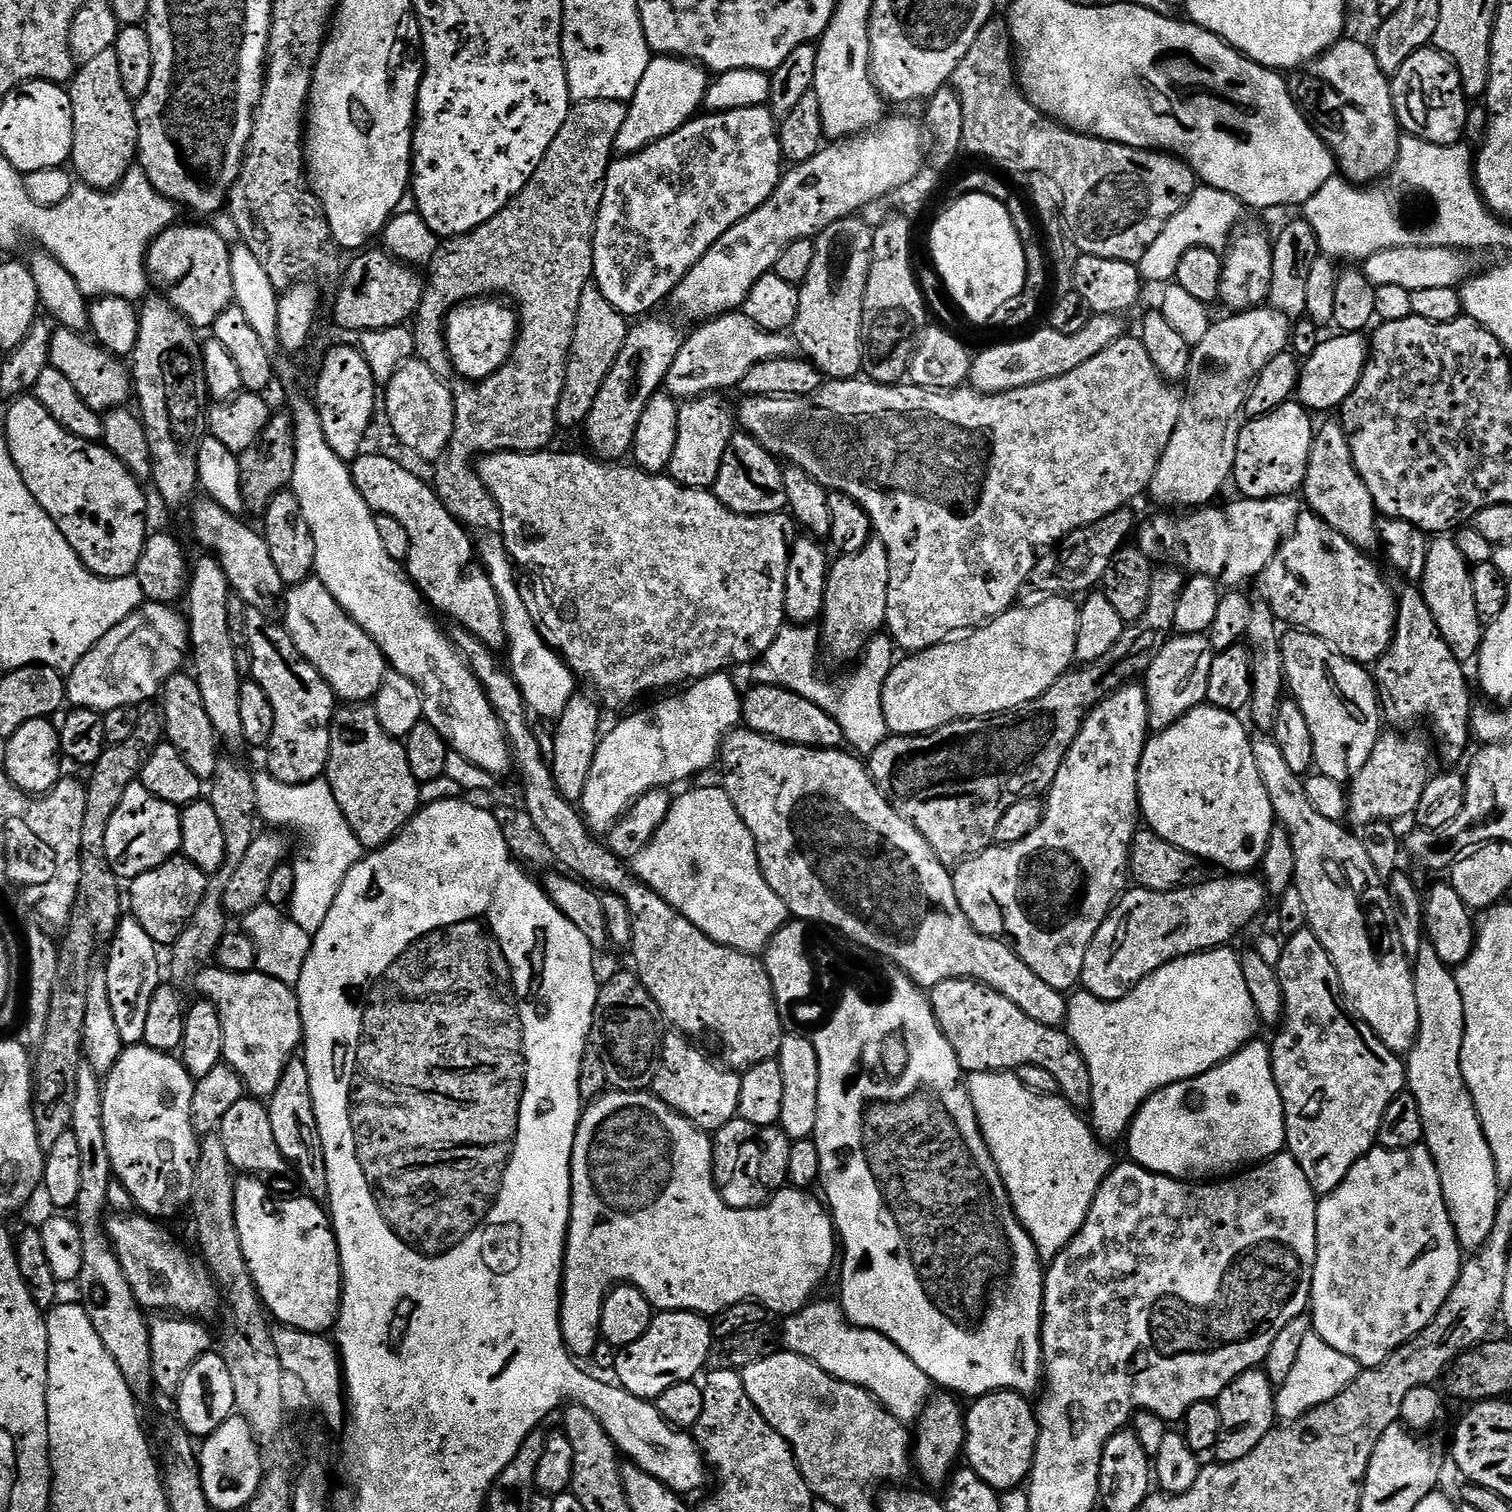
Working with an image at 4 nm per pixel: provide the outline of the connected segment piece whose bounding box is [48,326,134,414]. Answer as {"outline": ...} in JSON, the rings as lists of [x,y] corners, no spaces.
{"outline":[[[53,327],[52,337],[48,340],[48,363],[54,370],[59,370],[90,410],[98,413],[111,412],[113,408],[123,408],[134,396],[134,385],[127,367],[124,368],[117,357],[110,355],[95,340],[69,328]]]}

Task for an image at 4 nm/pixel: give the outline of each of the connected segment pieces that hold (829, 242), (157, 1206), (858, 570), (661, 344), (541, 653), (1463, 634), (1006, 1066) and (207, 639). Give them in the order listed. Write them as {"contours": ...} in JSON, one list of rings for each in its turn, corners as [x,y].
{"contours":[[[[856,216],[826,226],[815,237],[816,253],[810,274],[806,274],[803,284],[799,285],[800,301],[794,325],[797,349],[825,377],[833,380],[850,380],[861,375],[864,367],[864,339],[862,338],[862,316],[864,314],[864,291],[870,278],[870,262],[874,250],[874,228],[870,223]]],[[[143,1043],[125,1047],[108,1075],[103,1077],[102,1083],[102,1126],[106,1130],[106,1150],[110,1150],[113,1177],[126,1186],[133,1205],[143,1215],[149,1218],[174,1215],[180,1204],[168,1199],[179,1188],[191,1189],[192,1180],[196,1176],[198,1137],[190,1122],[190,1102],[196,1089],[192,1075],[175,1055],[159,1052]]],[[[873,538],[858,554],[837,555],[831,561],[824,595],[822,648],[836,660],[861,659],[872,637],[886,625],[886,598],[890,590],[890,554]]],[[[660,314],[637,319],[629,327],[622,354],[610,366],[610,374],[606,374],[602,390],[598,390],[598,398],[594,398],[594,406],[590,406],[588,419],[582,425],[582,432],[588,435],[592,447],[591,455],[605,462],[623,461],[631,453],[642,410],[646,410],[646,402],[650,402],[653,394],[661,391],[670,366],[674,366],[674,358],[678,358],[678,350],[684,345],[685,333],[680,332],[679,326],[656,315]]],[[[487,530],[481,531],[479,536],[474,544],[474,552],[484,573],[490,578],[490,586],[494,586],[498,594],[504,619],[507,667],[516,679],[516,685],[520,687],[529,713],[536,715],[537,712],[538,715],[545,716],[549,722],[555,721],[562,714],[562,710],[566,710],[566,702],[570,702],[570,698],[577,695],[577,677],[572,675],[572,669],[564,663],[560,653],[544,641],[534,618],[530,618],[530,610],[526,610],[526,602],[522,602],[516,565],[512,562],[512,555],[506,550],[504,537],[499,532]]],[[[1437,535],[1429,543],[1422,591],[1426,606],[1430,606],[1430,614],[1434,614],[1434,622],[1446,646],[1450,646],[1454,658],[1461,662],[1475,661],[1480,654],[1480,643],[1484,640],[1485,625],[1478,614],[1478,606],[1474,603],[1471,567],[1466,558],[1462,558],[1451,535]]],[[[947,980],[930,989],[932,1013],[965,1073],[1003,1072],[1022,1066],[1042,1066],[1054,1078],[1063,1096],[1073,1108],[1088,1110],[1092,1107],[1090,1066],[1074,1046],[1063,1027],[1051,1028],[1034,1022],[1010,998],[1002,998],[998,990],[978,983],[977,980]]],[[[204,554],[197,564],[190,568],[190,579],[186,601],[188,600],[188,642],[190,645],[190,669],[198,690],[202,694],[202,706],[210,714],[210,722],[221,737],[228,739],[232,748],[245,747],[242,734],[242,718],[238,715],[238,694],[242,683],[240,664],[236,661],[237,641],[230,630],[233,609],[228,609],[230,589],[222,566],[211,554]]]]}

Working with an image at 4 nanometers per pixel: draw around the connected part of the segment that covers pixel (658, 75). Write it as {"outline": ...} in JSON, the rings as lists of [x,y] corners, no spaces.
{"outline":[[[653,55],[646,66],[646,74],[642,74],[642,82],[638,82],[638,90],[634,90],[632,99],[628,104],[626,123],[622,130],[618,130],[615,151],[620,156],[633,156],[635,152],[641,152],[646,146],[653,144],[655,140],[666,138],[674,134],[683,124],[687,124],[704,108],[704,99],[710,83],[710,76],[695,60],[683,60],[681,56]]]}

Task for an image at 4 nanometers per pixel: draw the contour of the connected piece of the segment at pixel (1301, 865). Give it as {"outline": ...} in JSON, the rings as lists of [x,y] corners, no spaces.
{"outline":[[[1253,735],[1252,749],[1254,763],[1258,766],[1258,778],[1262,778],[1266,794],[1270,794],[1273,817],[1278,821],[1279,827],[1292,836],[1296,871],[1294,886],[1305,907],[1307,927],[1311,928],[1318,942],[1322,942],[1326,954],[1330,954],[1330,962],[1334,962],[1334,970],[1338,970],[1340,991],[1343,992],[1349,1009],[1368,1023],[1382,1046],[1397,1054],[1407,1054],[1418,1034],[1418,998],[1414,998],[1410,958],[1402,950],[1402,938],[1398,938],[1398,930],[1388,909],[1390,898],[1385,881],[1381,880],[1374,866],[1370,866],[1370,858],[1362,847],[1359,835],[1352,833],[1351,836],[1343,823],[1322,818],[1322,814],[1318,814],[1318,810],[1310,806],[1304,780],[1294,774],[1294,770],[1290,770],[1290,765],[1284,761],[1282,750],[1278,750],[1278,742],[1274,742],[1271,735]]]}

